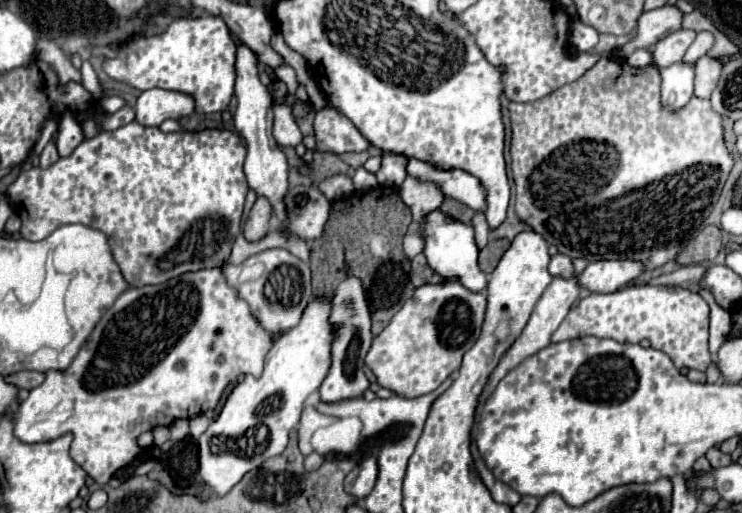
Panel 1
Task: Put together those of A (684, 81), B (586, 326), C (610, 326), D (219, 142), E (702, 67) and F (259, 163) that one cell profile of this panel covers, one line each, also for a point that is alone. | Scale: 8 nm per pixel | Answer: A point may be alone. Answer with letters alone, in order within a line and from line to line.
A
B C
D
E
F

